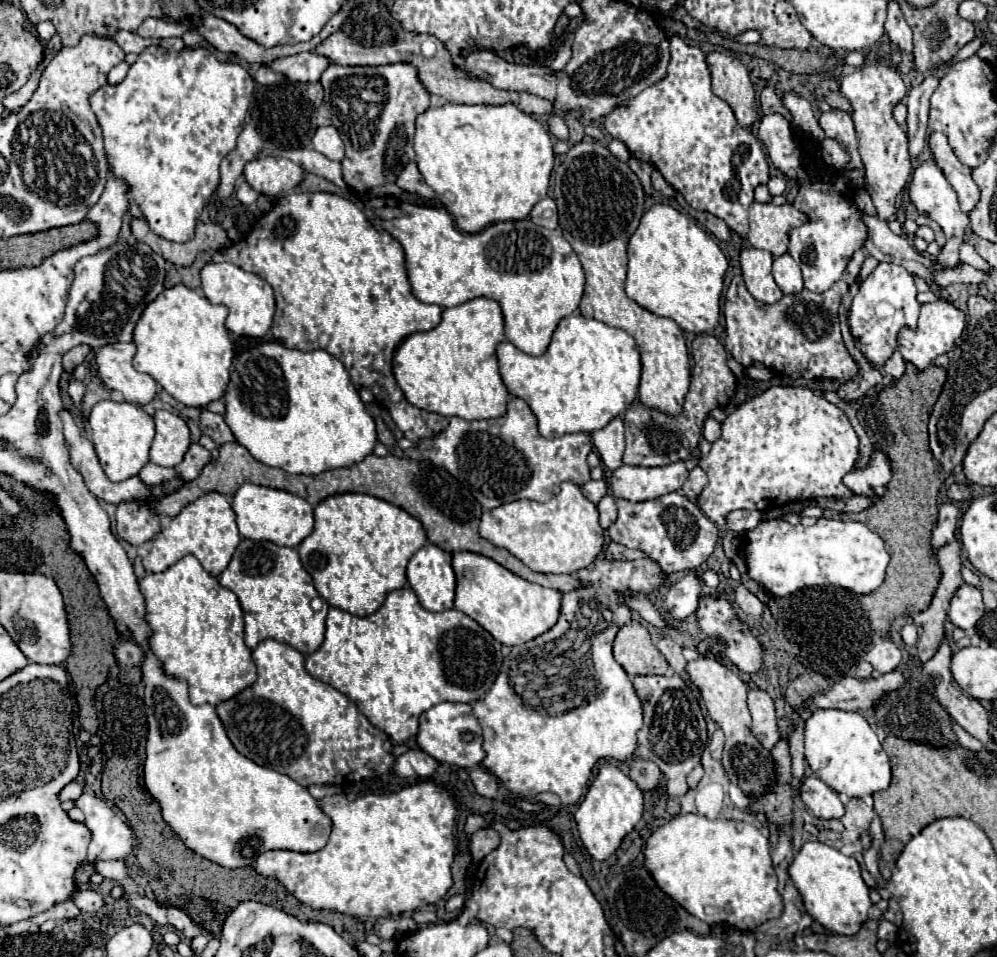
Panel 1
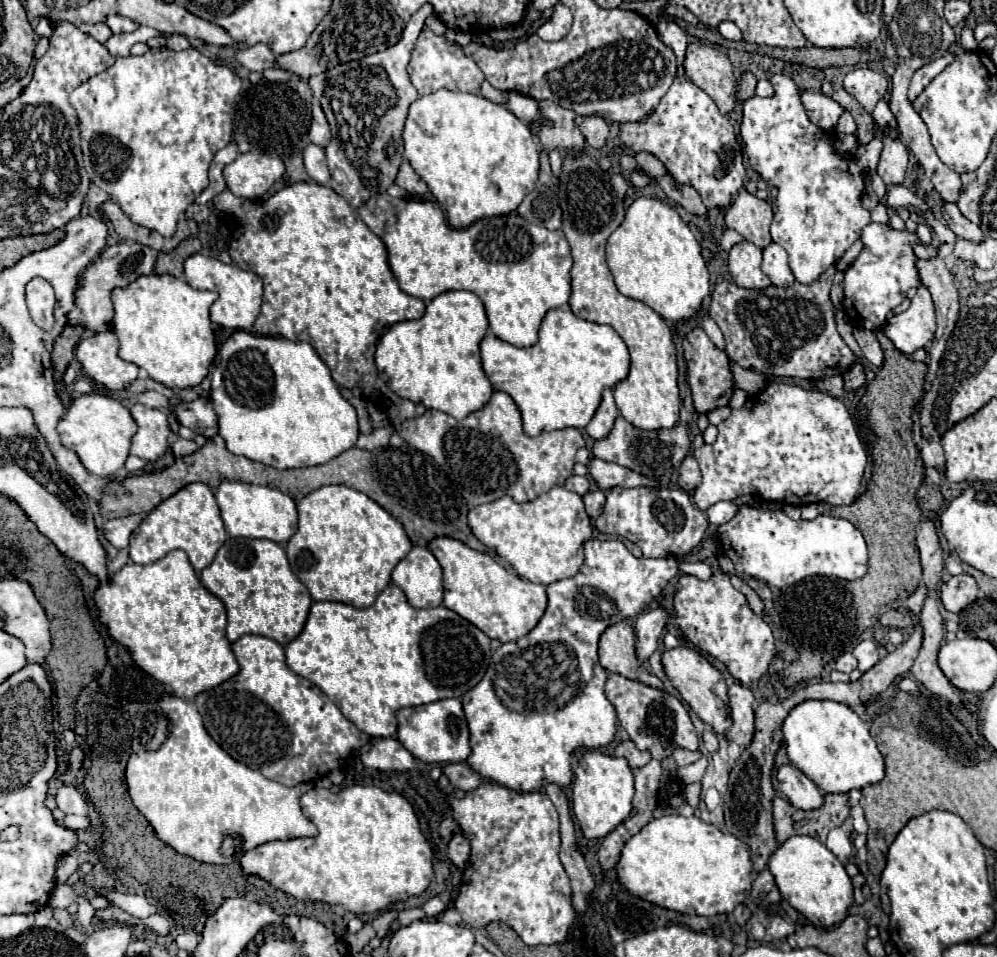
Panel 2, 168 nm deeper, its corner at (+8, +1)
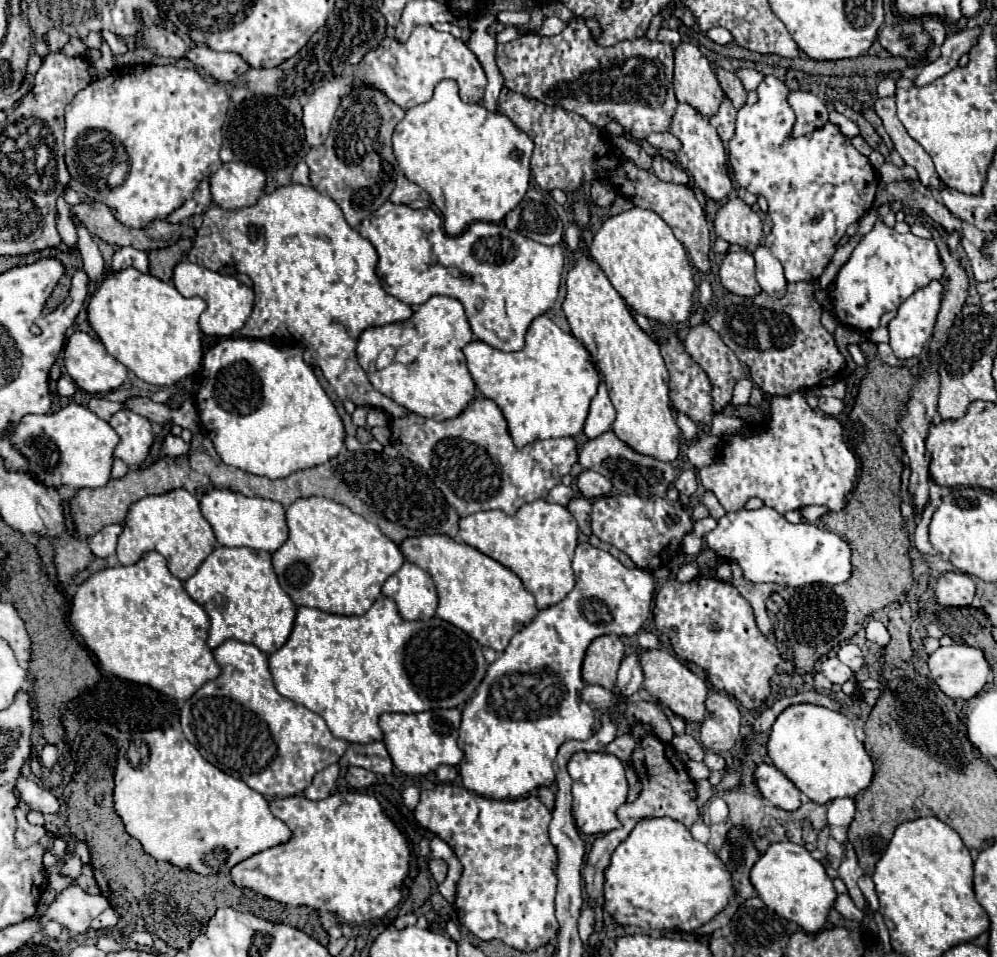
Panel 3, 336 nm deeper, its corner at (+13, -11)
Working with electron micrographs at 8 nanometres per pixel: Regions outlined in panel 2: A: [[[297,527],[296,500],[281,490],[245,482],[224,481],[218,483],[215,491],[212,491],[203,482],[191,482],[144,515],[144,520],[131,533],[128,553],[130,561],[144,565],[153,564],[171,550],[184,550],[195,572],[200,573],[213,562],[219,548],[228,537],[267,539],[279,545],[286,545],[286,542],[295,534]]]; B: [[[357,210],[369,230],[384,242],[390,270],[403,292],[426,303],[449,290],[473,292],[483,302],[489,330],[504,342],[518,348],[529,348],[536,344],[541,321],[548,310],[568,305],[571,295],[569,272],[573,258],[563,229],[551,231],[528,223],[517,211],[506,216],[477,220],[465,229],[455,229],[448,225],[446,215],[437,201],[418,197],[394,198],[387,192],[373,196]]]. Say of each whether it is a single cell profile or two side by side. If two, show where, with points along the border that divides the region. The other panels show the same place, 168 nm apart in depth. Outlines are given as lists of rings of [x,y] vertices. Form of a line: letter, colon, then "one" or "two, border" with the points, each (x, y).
A: two, border (214, 491), (214, 499), (228, 536)
B: one

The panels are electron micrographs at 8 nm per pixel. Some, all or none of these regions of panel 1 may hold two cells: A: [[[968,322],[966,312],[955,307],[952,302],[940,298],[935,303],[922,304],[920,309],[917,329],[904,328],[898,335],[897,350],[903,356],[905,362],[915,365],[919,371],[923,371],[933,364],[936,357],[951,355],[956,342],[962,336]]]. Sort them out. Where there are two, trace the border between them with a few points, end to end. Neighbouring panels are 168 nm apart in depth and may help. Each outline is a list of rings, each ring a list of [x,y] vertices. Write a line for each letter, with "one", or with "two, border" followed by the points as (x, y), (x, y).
A: one

